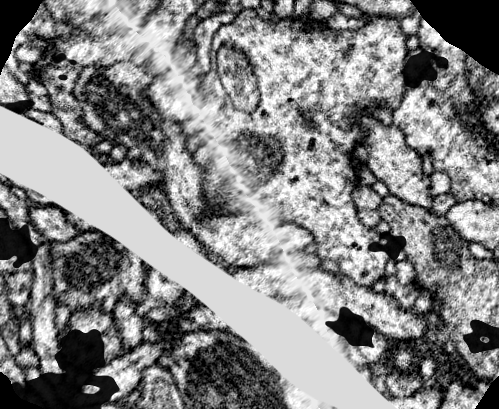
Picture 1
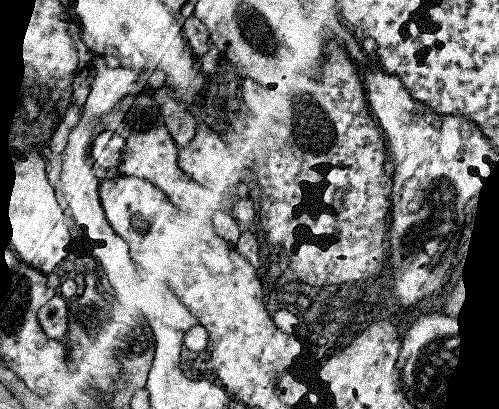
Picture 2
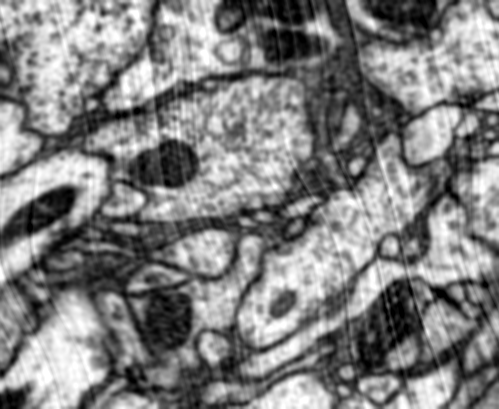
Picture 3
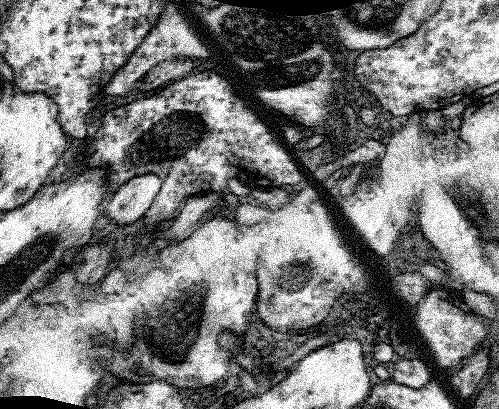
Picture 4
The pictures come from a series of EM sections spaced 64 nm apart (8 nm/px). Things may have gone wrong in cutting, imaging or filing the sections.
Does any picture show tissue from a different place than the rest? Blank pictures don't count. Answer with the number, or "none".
1

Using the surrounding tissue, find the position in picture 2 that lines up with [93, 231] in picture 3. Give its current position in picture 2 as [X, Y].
[226, 69]

